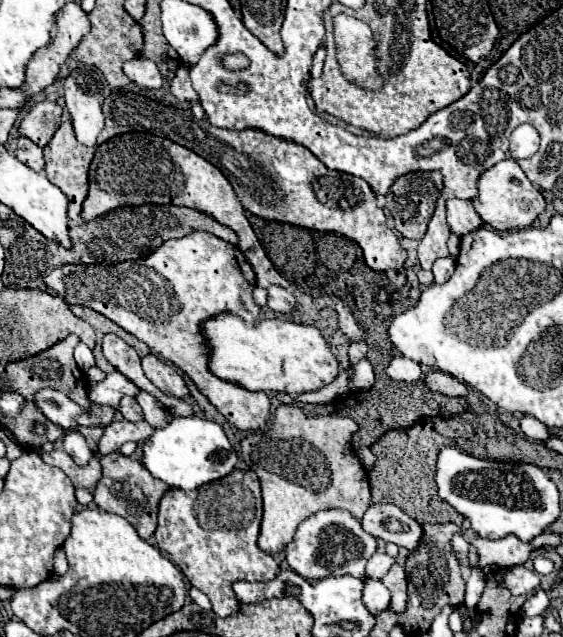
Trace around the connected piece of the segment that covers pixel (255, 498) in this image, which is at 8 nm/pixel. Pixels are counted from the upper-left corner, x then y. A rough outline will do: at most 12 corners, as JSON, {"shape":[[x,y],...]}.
{"shape":[[252,470],[170,488],[154,540],[226,618],[268,582]]}

